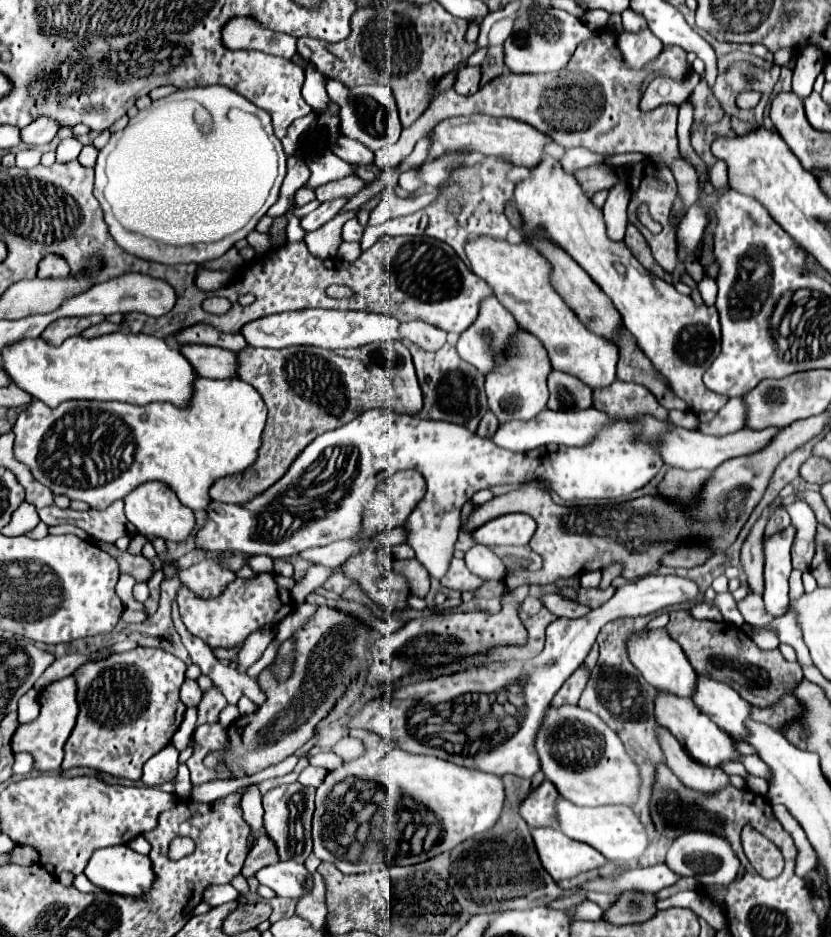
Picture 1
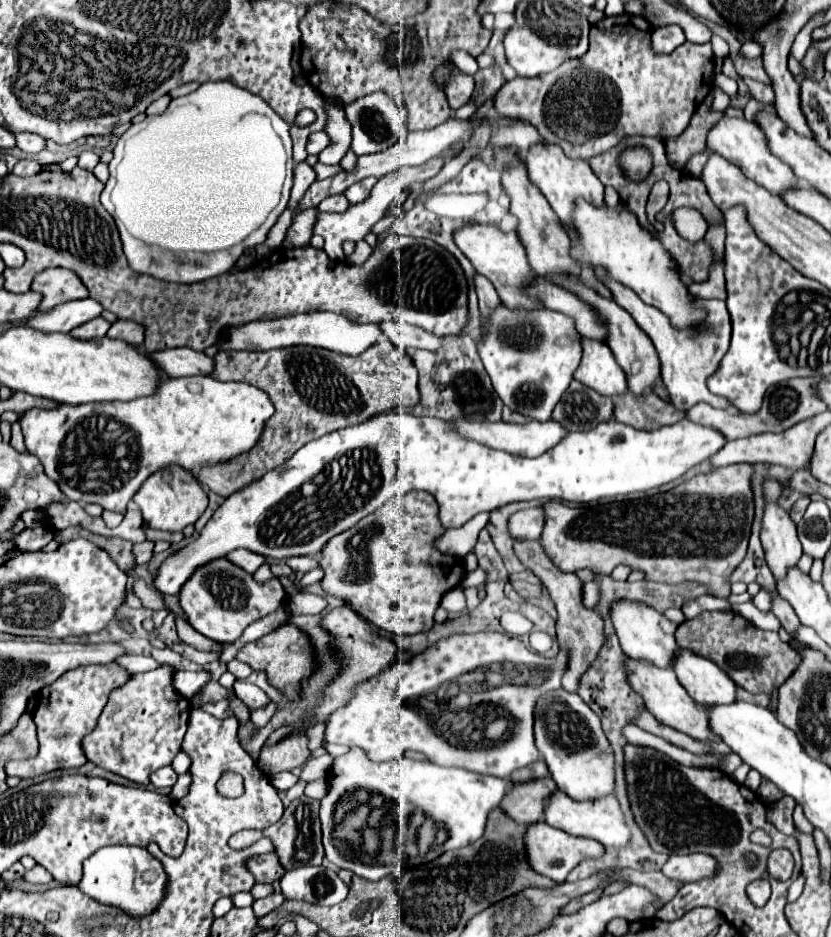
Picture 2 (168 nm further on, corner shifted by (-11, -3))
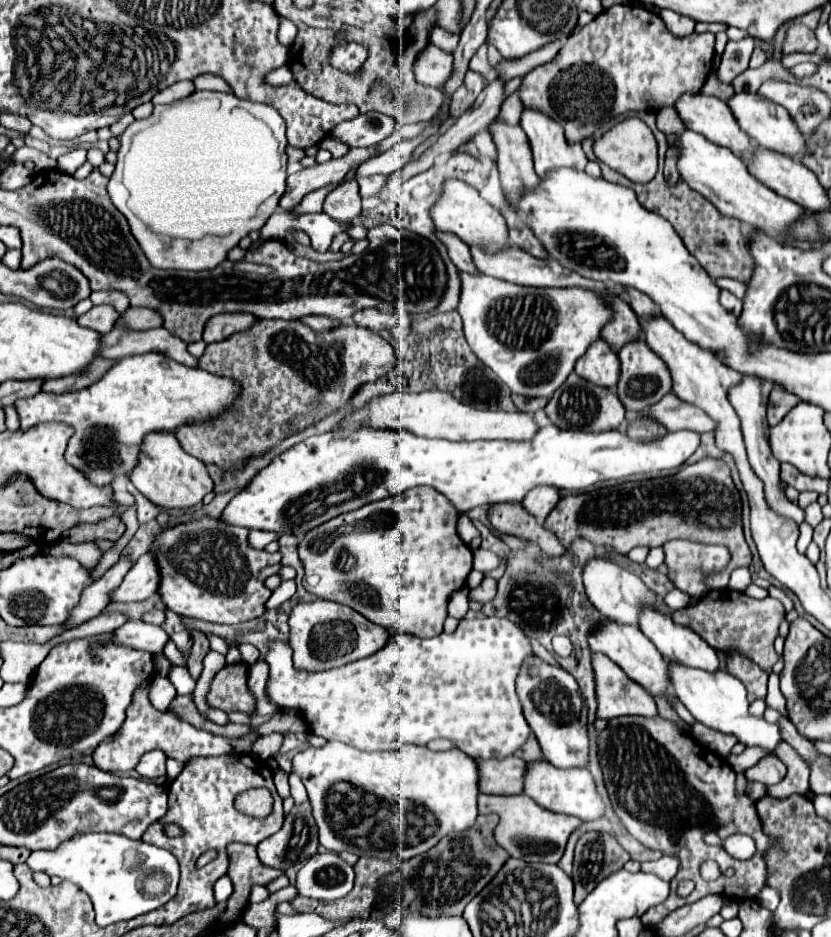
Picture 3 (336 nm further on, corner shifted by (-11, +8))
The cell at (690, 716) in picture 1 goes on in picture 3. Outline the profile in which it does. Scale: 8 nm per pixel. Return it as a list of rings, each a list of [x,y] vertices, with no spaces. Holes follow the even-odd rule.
[[[603,619],[603,629],[599,629],[599,633],[595,633],[595,637],[591,637],[591,649],[595,649],[595,653],[603,653],[611,661],[615,661],[627,673],[629,679],[639,683],[653,697],[665,697],[669,701],[671,677],[667,673],[667,669],[669,669],[667,661],[655,649],[655,645],[641,633],[641,629],[635,629],[631,625],[629,627],[627,625],[615,625],[613,621]]]

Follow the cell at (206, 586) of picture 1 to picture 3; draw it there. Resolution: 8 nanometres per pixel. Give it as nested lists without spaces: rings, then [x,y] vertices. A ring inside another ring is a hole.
[[[249,531],[249,547],[253,549],[265,549],[271,541],[277,541],[279,537],[275,533],[259,533],[259,531]]]

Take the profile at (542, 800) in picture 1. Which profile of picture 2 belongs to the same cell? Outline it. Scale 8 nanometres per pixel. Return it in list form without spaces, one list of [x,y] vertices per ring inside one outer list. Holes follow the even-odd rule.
[[[549,776],[543,780],[529,780],[527,784],[511,786],[501,800],[501,808],[511,820],[519,820],[519,824],[535,824],[543,820],[545,802],[555,790],[557,786]]]

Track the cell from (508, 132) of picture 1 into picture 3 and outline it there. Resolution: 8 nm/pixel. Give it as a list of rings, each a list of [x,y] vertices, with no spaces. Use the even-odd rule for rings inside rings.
[[[377,145],[365,147],[365,149],[353,147],[353,149],[349,149],[347,155],[339,157],[339,159],[331,159],[327,163],[317,163],[313,167],[291,173],[287,179],[287,193],[283,193],[283,197],[279,201],[281,209],[289,211],[303,199],[303,195],[307,195],[315,189],[327,187],[331,183],[341,183],[351,169],[369,161],[375,155],[377,155]]]

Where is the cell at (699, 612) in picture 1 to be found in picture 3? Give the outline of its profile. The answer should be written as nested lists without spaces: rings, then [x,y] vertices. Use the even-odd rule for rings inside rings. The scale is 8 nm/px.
[[[669,541],[663,545],[665,563],[669,567],[669,579],[683,593],[701,599],[709,587],[705,579],[723,571],[731,553],[721,545],[699,545],[691,541]]]

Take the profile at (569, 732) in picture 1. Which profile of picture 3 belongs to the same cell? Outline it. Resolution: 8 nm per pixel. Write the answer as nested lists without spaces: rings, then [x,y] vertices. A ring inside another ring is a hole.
[[[529,657],[517,677],[517,695],[523,705],[523,715],[541,745],[545,761],[559,769],[587,767],[587,703],[579,691],[577,681],[565,669],[551,667],[539,657]]]

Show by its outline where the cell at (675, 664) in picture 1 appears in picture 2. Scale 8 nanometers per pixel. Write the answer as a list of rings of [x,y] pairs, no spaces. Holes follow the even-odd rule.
[[[617,600],[611,604],[611,622],[615,628],[615,634],[619,638],[619,644],[623,652],[629,658],[639,658],[647,660],[659,668],[671,668],[673,656],[677,652],[677,642],[675,642],[675,630],[679,624],[671,622],[665,618],[665,614],[657,612],[655,608],[647,606],[645,602],[633,602],[633,600]]]

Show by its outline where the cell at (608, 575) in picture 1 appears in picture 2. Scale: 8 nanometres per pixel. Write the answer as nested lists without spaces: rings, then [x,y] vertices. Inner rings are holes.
[[[583,582],[583,606],[587,606],[587,608],[593,608],[595,604],[597,604],[597,600],[599,600],[599,590],[597,590],[597,586],[593,584],[593,582]]]

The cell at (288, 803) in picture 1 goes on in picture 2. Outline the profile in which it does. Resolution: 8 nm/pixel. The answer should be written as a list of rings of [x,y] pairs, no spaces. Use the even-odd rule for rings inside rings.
[[[301,796],[285,808],[283,818],[265,830],[265,836],[271,838],[275,846],[275,854],[279,856],[279,864],[285,870],[299,866],[319,866],[323,860],[323,844],[321,844],[321,820],[319,820],[319,800]]]

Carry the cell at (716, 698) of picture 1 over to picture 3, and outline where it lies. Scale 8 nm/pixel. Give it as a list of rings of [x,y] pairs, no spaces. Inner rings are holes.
[[[643,611],[643,621],[639,621],[639,629],[645,633],[645,637],[651,639],[651,643],[667,661],[677,661],[685,667],[705,669],[709,673],[719,671],[717,651],[687,627],[675,625],[671,617],[663,617],[663,613]]]

